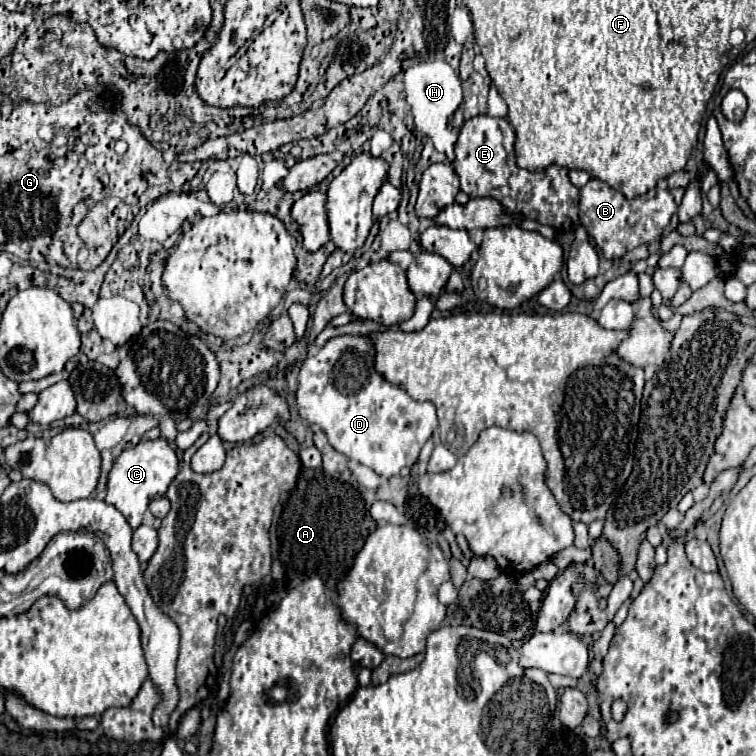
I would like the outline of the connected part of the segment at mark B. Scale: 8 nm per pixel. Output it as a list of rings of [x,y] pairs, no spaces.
[[[591,178],[579,190],[579,218],[585,226],[587,234],[593,238],[595,246],[603,252],[607,260],[621,258],[627,250],[633,250],[641,244],[651,244],[659,240],[665,228],[671,222],[671,216],[677,212],[677,204],[669,190],[651,189],[645,196],[627,200],[619,190],[611,188],[609,184]]]

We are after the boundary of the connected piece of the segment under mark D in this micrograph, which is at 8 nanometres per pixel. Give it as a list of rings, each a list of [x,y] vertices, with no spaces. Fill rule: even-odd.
[[[335,336],[317,354],[305,358],[299,370],[297,408],[299,416],[309,424],[317,424],[329,438],[331,446],[351,460],[373,468],[379,476],[397,476],[403,466],[417,462],[419,450],[437,428],[437,414],[433,402],[413,400],[401,386],[387,382],[375,370],[375,346],[369,336]]]

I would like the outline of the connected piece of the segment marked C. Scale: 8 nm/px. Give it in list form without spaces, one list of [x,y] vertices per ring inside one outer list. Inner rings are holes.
[[[159,436],[155,440],[143,440],[133,448],[127,448],[113,464],[113,470],[109,472],[109,492],[105,502],[113,504],[129,522],[131,528],[137,528],[143,520],[143,514],[151,500],[163,498],[171,480],[179,472],[179,460],[175,450],[169,446],[169,442]]]

